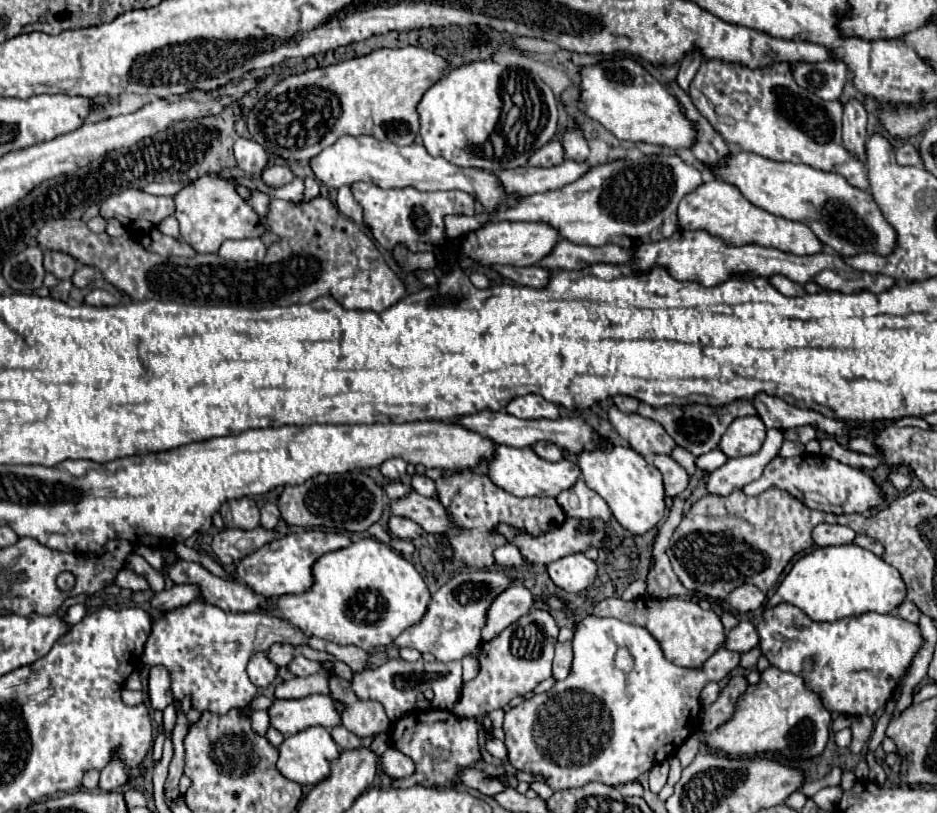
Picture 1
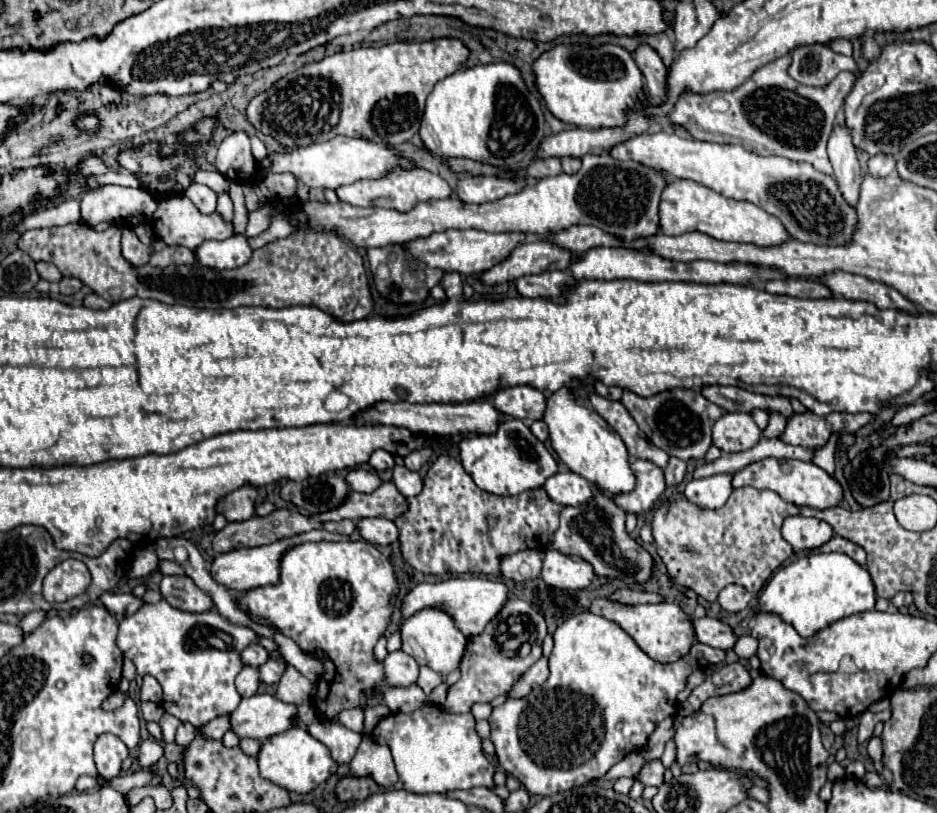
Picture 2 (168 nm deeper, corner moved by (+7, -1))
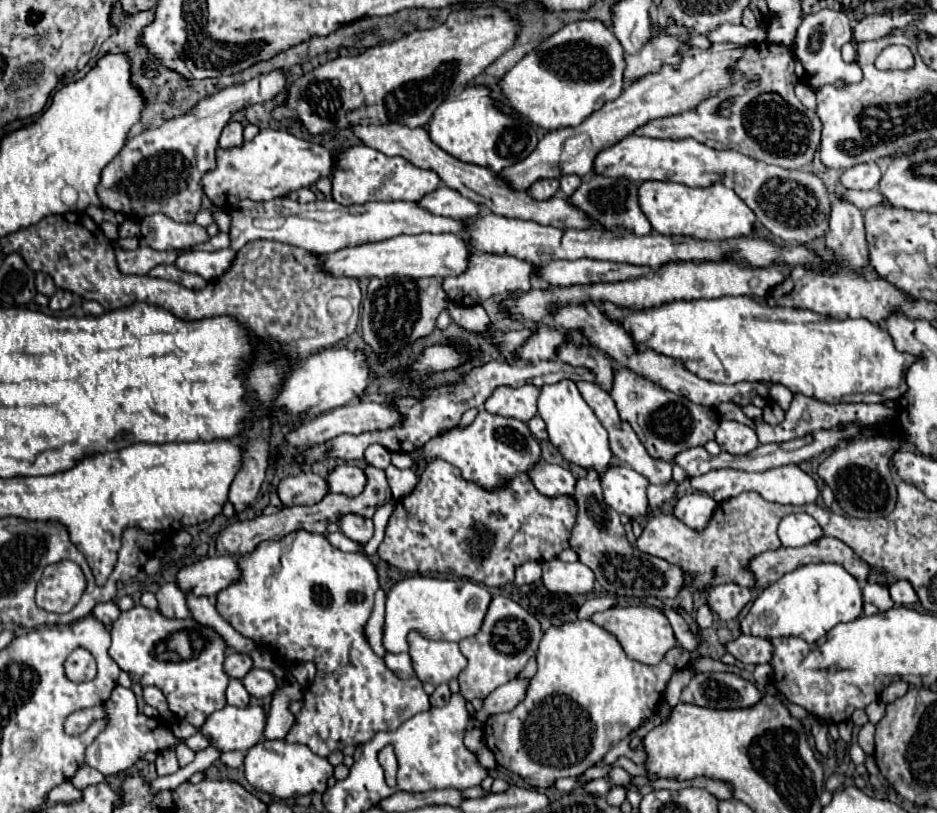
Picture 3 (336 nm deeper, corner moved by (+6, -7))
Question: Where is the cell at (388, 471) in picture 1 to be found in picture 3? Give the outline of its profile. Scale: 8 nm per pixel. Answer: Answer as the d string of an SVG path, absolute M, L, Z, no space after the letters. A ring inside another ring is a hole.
M371 444L365 450L365 460L367 460L367 464L371 464L375 468L385 470L391 464L391 452L385 446L381 446L381 444Z

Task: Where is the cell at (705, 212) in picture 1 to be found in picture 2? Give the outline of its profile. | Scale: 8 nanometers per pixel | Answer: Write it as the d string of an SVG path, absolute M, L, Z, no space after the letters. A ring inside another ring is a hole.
M672 180L666 186L660 200L660 230L668 236L702 232L716 240L752 242L756 246L780 246L790 240L790 234L788 230L784 230L784 224L776 216L768 214L764 208L754 206L750 202L724 198L712 188L706 188L692 180Z

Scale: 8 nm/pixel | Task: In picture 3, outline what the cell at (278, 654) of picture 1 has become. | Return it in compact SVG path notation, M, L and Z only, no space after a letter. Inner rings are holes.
M227 652L223 668L225 668L225 674L227 674L229 678L239 678L239 680L241 680L241 678L253 668L253 662L251 662L251 658L249 658L247 654Z

